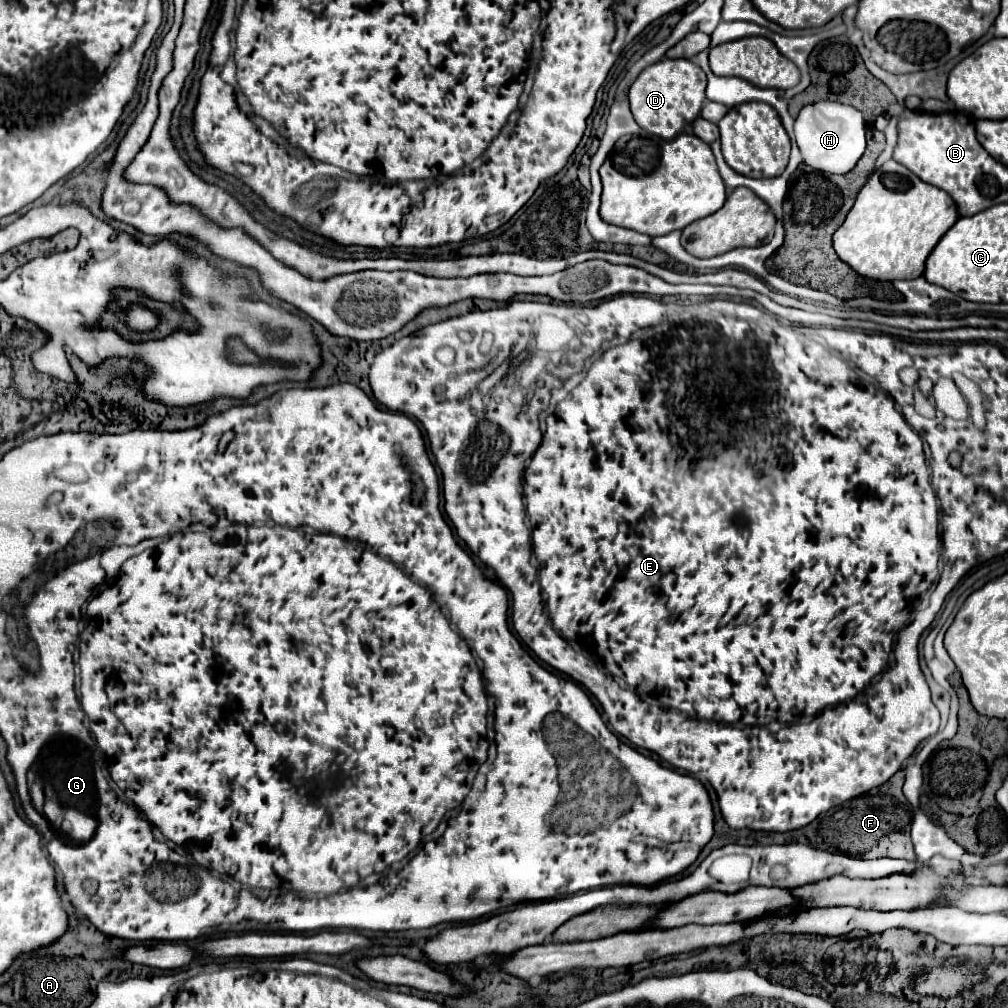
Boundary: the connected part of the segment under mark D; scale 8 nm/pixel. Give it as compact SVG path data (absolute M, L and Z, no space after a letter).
M663 59L643 69L633 81L629 88L629 102L631 113L643 131L671 141L683 133L687 123L693 123L693 119L699 117L705 103L705 73L699 65L687 59Z

